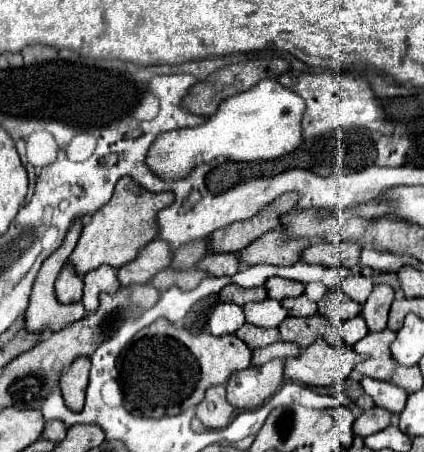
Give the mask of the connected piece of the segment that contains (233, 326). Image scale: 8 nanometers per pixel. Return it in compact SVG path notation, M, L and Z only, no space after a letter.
M218 304L208 320L210 334L214 336L226 336L234 334L244 324L244 312L236 304Z

